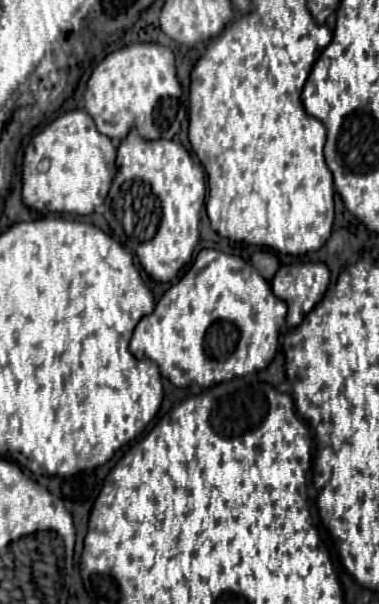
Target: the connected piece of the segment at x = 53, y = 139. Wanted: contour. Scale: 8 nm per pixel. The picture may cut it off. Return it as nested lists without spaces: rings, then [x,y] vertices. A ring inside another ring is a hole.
[[[82,109],[68,111],[46,125],[28,143],[22,161],[22,199],[30,209],[42,213],[52,211],[88,215],[104,203],[104,197],[116,173],[114,159],[116,145],[96,129],[94,119]],[[40,159],[50,161],[50,169],[46,173],[40,173],[36,169],[36,163],[40,163]]]

